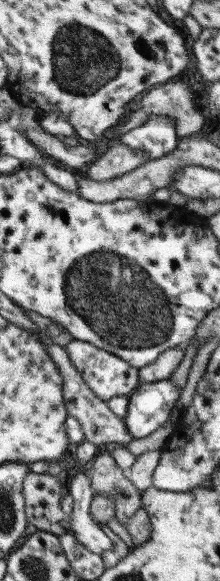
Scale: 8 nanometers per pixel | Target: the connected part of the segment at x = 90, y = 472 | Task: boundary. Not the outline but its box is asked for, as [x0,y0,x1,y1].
[87,454,141,525]

